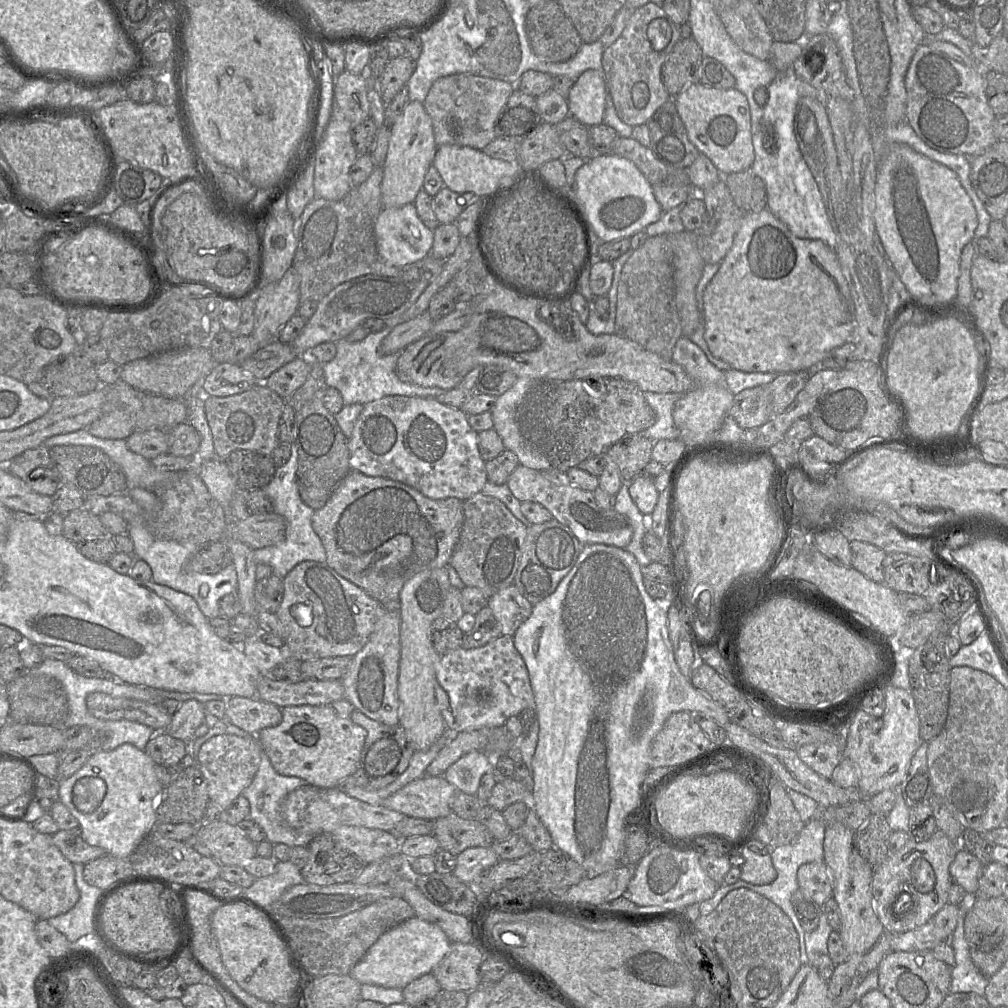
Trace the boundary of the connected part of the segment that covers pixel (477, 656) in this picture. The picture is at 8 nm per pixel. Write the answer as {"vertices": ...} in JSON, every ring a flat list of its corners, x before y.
{"vertices":[[501,635,484,646,473,649,460,647,441,655,436,677,449,698,449,706,443,711,443,718,450,732,502,726,510,716,518,715,526,708,534,708,535,705,528,670,514,646,513,636]]}

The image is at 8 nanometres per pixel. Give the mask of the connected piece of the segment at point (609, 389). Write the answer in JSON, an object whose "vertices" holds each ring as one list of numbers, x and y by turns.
{"vertices":[[589,377,567,381,537,381,516,411,516,422,527,443,543,454,552,469,566,472,591,457,605,455,607,449,627,435,637,434,656,421,654,411,635,384,616,377]]}

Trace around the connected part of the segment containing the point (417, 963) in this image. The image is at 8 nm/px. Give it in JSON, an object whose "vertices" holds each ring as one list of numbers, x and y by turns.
{"vertices":[[414,916,384,932,349,974,360,984,403,989,414,979,431,973,449,951,450,944,450,939,438,925]]}

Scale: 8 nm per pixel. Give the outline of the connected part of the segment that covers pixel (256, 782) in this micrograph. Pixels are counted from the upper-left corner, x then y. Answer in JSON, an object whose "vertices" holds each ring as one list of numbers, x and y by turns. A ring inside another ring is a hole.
{"vertices":[[261,747,261,762,259,769,251,784,242,791,250,803,249,817,254,820,265,832,266,840,272,844,283,843,289,847,308,846,315,835,309,833,296,832,290,827,281,815,281,804,283,799,293,790,309,785,304,779,295,776,285,776,279,774,271,764,270,759]]}

